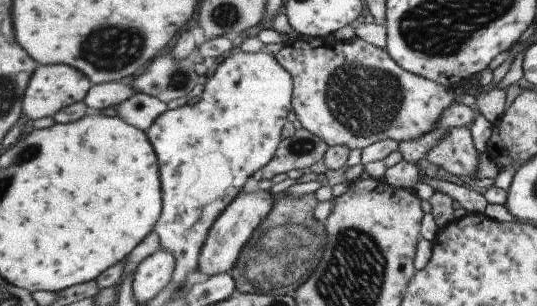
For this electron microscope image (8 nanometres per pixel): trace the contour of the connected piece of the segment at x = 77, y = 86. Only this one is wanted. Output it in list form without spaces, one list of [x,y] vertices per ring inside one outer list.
[[[64,64],[37,65],[22,95],[22,114],[30,120],[52,117],[61,108],[82,101],[90,87],[90,80],[76,68]]]

